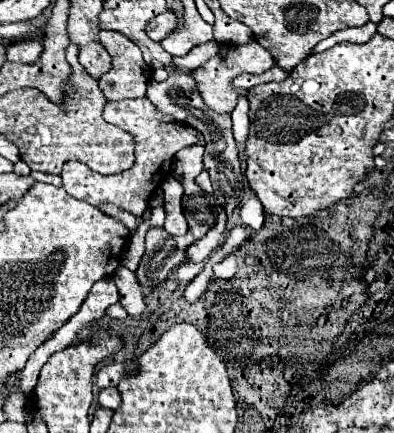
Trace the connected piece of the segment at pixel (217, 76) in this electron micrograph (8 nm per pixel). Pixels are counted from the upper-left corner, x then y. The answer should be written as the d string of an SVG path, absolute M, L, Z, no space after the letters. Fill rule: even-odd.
M257 41L247 43L247 45L223 45L219 49L219 53L211 59L207 59L199 69L193 71L193 79L197 83L199 91L205 91L205 105L215 111L215 113L231 113L237 105L237 99L241 95L247 95L247 89L237 89L233 87L233 79L241 73L265 73L275 65L271 53L261 47Z

